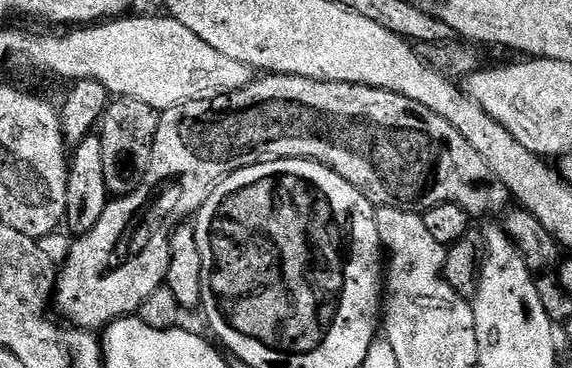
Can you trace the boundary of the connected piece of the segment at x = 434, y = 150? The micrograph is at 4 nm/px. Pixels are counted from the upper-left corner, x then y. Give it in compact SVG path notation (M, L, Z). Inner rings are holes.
M261 75L252 83L246 85L245 88L237 90L236 93L217 97L214 101L192 101L184 106L176 105L174 109L160 114L157 122L155 143L153 144L153 159L157 163L160 163L160 161L201 161L201 181L206 186L201 185L201 181L197 177L193 177L190 181L185 182L181 182L177 177L169 177L158 187L157 198L154 201L153 185L149 181L143 182L130 197L121 197L118 201L117 198L110 200L108 207L105 208L104 217L99 219L99 223L95 223L93 230L90 233L78 236L72 242L69 257L60 266L57 275L55 309L56 312L58 309L69 320L66 322L70 326L86 331L101 331L111 321L117 321L121 317L136 314L143 307L145 300L157 288L165 284L167 267L171 259L171 243L169 242L169 238L172 237L173 230L178 224L177 217L192 218L195 211L200 209L202 203L209 198L210 187L218 185L224 177L230 177L234 171L242 169L246 164L258 165L259 163L271 163L279 159L318 161L321 165L326 165L328 169L335 170L343 179L347 179L347 183L351 183L351 187L358 189L368 201L373 202L374 206L377 207L393 206L397 209L424 211L426 209L434 209L437 205L458 205L465 209L470 218L489 217L485 219L493 219L496 218L493 217L496 213L503 212L508 205L511 205L511 198L507 187L494 175L491 167L487 167L487 159L483 159L483 155L479 155L479 151L475 151L475 147L471 147L471 143L467 143L467 139L463 139L463 135L459 135L459 131L455 131L455 127L451 127L451 123L447 123L447 119L443 119L437 113L431 112L427 107L423 107L419 103L415 103L398 93L390 93L387 89L373 89L370 85L352 85L346 81L317 81L314 77L294 77L292 75Z

